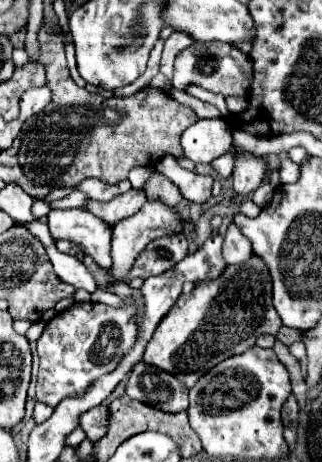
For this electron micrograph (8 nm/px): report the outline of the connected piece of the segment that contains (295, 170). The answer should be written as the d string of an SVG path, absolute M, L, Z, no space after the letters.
M289 157L281 161L281 183L295 183L299 179L299 165Z

